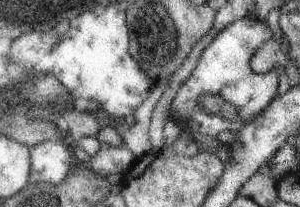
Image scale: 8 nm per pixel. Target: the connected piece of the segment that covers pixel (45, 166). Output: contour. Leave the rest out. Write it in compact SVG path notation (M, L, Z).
M59 139L44 140L29 147L30 173L26 187L30 185L58 185L75 163L73 155L66 149L66 145Z

